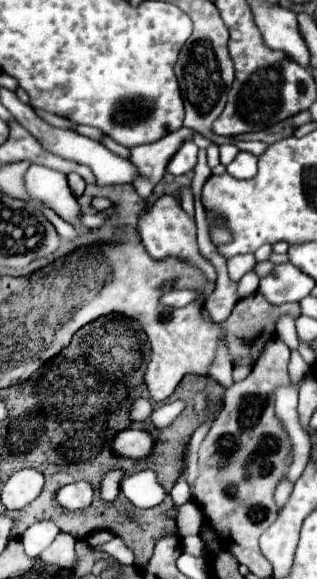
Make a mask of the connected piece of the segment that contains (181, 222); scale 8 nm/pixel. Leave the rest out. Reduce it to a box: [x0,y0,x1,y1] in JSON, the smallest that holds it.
[139,196,217,282]

